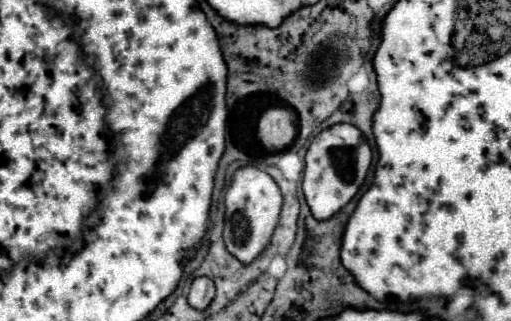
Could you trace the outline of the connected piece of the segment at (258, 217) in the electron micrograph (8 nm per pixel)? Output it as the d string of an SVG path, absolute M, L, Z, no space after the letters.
M243 166L237 168L235 174L231 176L229 188L225 192L225 230L223 230L223 240L227 250L237 258L243 260L243 264L249 264L255 260L265 246L271 240L271 234L275 230L275 224L279 220L281 212L281 192L275 180L255 168L255 166Z

